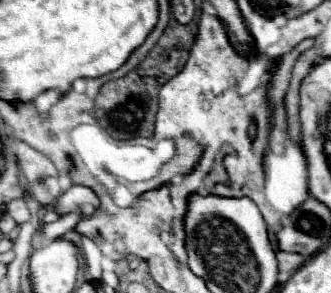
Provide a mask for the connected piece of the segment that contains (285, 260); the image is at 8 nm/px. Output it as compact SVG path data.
M281 250L276 252L276 258L279 262L279 270L281 272L293 272L295 268L299 268L305 262L305 258L300 256L300 254Z

